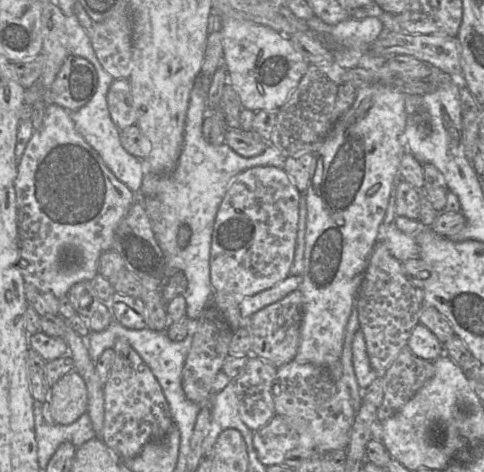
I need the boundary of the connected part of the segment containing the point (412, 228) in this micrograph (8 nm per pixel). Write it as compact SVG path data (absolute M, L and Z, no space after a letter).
M396 216L394 222L387 225L383 243L400 262L419 258L419 247L413 235L420 229L419 220Z

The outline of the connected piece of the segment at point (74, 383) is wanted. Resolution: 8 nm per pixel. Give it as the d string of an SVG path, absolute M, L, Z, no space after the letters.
M74 370L62 376L48 396L54 423L69 425L87 411L88 391L83 378Z

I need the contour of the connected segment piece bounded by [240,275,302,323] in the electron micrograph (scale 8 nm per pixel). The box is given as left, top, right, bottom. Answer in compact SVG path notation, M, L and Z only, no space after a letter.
M289 275L269 289L263 290L253 296L241 298L240 311L241 317L244 319L243 323L247 323L249 317L262 308L283 299L292 291L298 289L301 282L302 278L300 275Z

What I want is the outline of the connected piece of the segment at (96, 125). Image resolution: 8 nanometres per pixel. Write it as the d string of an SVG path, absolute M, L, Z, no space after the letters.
M100 63L92 65L96 70L98 78L96 92L87 104L79 110L71 112L71 118L78 132L98 152L114 175L137 195L141 190L145 174L150 170L146 161L131 155L121 145L120 130L110 116L107 102L108 90L115 79L104 70Z

